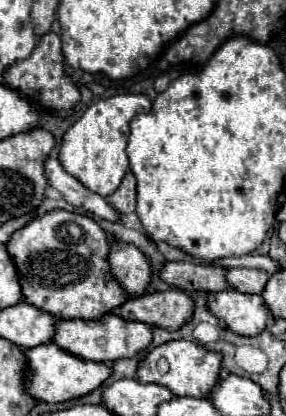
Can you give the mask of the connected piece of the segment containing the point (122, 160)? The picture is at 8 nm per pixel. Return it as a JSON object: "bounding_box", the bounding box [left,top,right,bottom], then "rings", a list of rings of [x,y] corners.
{"bounding_box":[59,95,151,197],"rings":[[[115,95],[109,99],[101,99],[99,103],[91,105],[83,117],[65,133],[59,161],[67,173],[77,177],[87,189],[109,197],[129,171],[127,159],[127,139],[129,139],[129,123],[137,113],[149,113],[151,101],[149,97],[137,95]]]}

